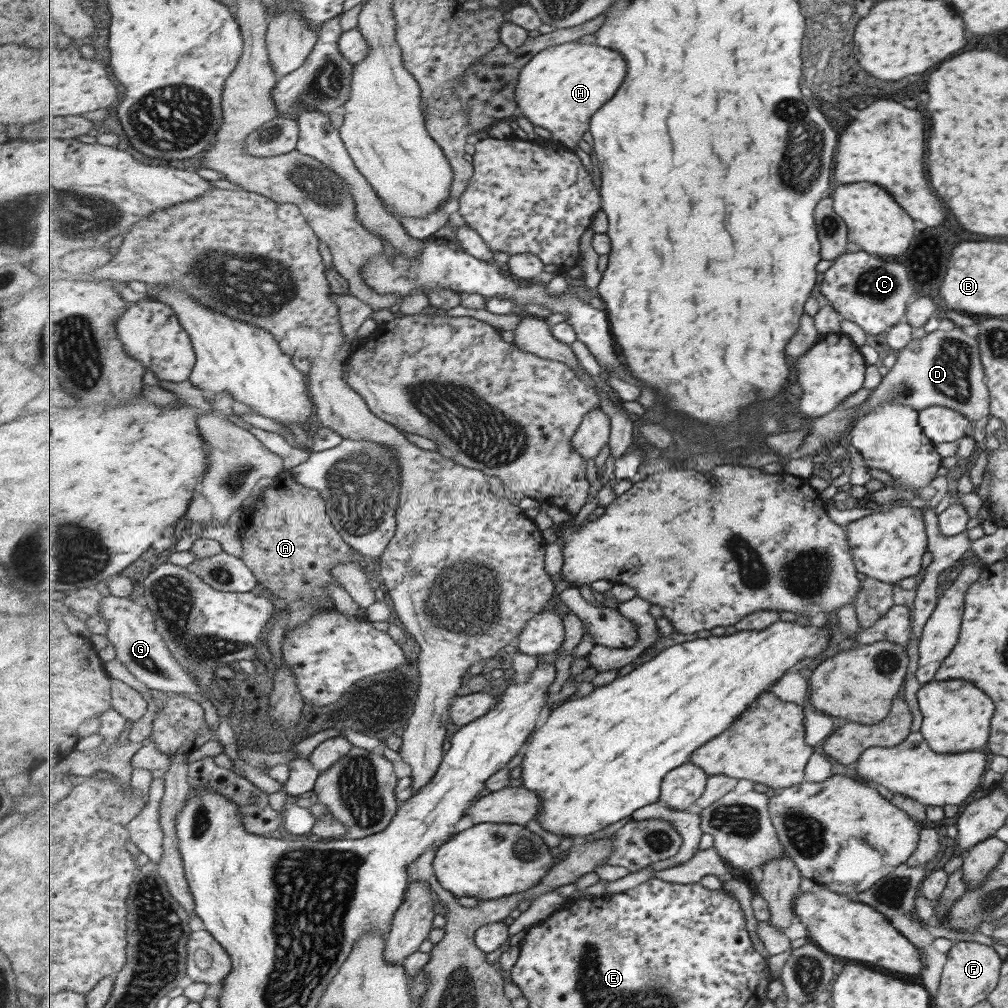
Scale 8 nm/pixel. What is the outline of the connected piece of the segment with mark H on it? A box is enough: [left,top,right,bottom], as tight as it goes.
[516,40,627,151]

